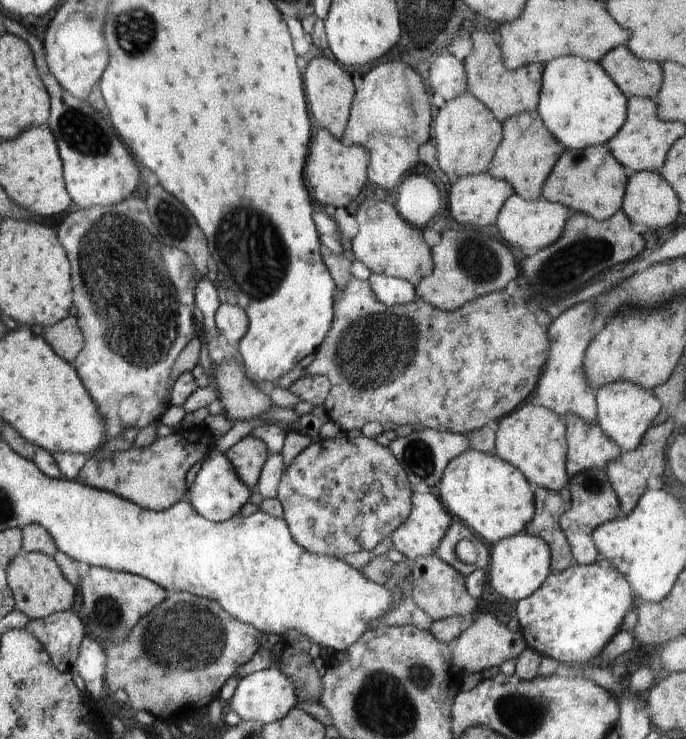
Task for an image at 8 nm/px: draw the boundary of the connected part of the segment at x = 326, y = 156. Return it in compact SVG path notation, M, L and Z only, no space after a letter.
M320 127L310 143L306 158L306 176L312 186L314 198L336 209L346 207L366 189L364 184L367 180L368 162L370 154L364 146L342 144L341 140L330 134L330 131Z

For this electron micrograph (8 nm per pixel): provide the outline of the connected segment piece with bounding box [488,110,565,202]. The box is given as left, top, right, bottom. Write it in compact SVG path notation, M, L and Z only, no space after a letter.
M537 110L515 114L503 122L502 142L494 153L488 173L509 182L520 198L536 202L541 199L543 184L564 151L562 144L544 128Z

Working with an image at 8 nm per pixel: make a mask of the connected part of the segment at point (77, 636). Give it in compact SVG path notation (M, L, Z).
M75 610L54 612L43 619L29 619L23 630L36 637L61 673L74 671L86 634L82 619Z

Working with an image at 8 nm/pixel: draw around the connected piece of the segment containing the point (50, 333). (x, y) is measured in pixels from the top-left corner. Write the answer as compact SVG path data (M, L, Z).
M68 315L52 326L43 327L42 337L54 348L58 356L73 362L84 348L84 336L78 326L77 317Z

